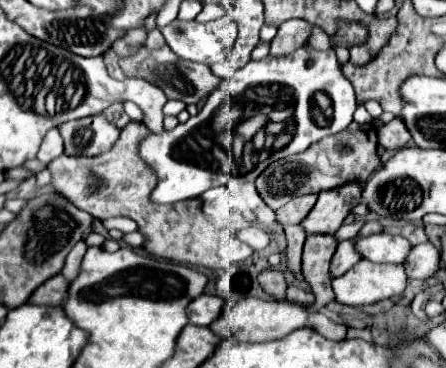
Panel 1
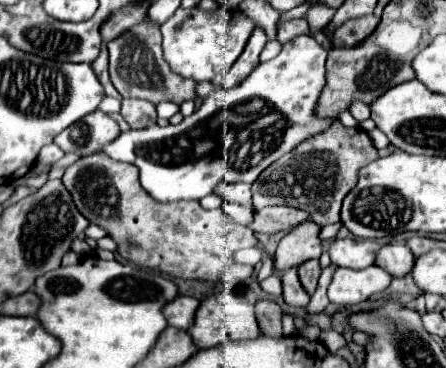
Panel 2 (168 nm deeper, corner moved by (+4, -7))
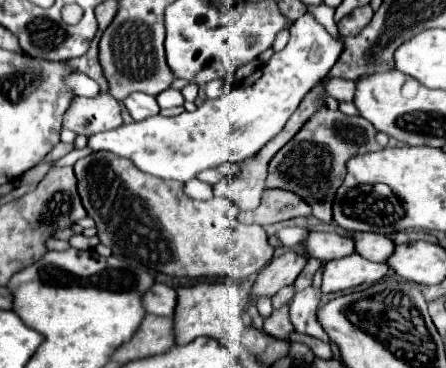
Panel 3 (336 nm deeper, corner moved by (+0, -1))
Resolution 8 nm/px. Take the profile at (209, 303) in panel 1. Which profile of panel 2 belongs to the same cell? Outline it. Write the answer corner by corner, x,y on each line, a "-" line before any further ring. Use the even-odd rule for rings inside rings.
179,294
171,304
167,304
167,308
163,308
163,314
167,316
167,324
187,330
193,322
193,314
197,306
199,306
199,300

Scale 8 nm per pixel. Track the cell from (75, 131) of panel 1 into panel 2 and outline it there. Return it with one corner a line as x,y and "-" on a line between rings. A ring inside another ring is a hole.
95,110
83,116
83,120
77,120
69,128
65,128
61,134
57,134
55,144
63,152
77,152
81,156
89,156
103,144
115,140
119,134
119,124
109,114

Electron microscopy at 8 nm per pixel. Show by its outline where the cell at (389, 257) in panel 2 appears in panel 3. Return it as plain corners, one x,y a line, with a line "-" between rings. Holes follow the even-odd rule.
353,234
357,254
369,258
371,262
387,262
389,256
395,252
395,242
383,234

